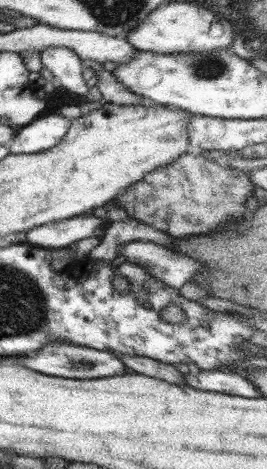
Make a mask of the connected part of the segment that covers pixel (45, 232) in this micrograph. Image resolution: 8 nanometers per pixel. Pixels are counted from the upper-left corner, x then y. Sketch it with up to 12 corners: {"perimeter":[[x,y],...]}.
{"perimeter":[[92,213],[26,231],[26,243],[62,250],[105,222]]}

